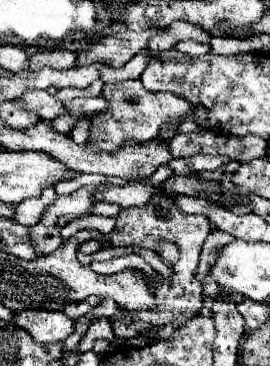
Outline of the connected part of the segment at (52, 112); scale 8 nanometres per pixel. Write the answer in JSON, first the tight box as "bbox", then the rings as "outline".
{"bbox":[16,91,70,121],"outline":[[[26,91],[16,101],[20,101],[28,111],[34,111],[40,119],[48,119],[48,121],[52,121],[64,113],[70,113],[64,107],[64,103],[60,103],[56,97],[48,95],[48,91]]]}

